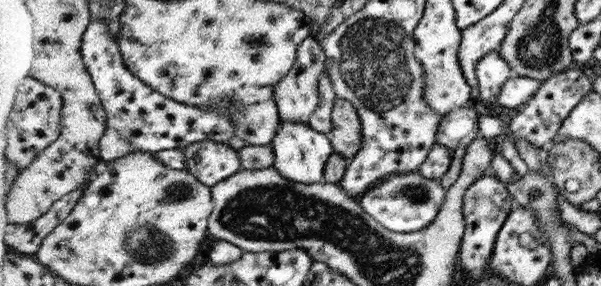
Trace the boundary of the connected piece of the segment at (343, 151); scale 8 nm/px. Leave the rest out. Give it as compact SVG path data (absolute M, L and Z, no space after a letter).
M339 99L334 101L331 113L332 129L327 134L333 150L345 159L351 159L361 150L362 129L357 109L351 101Z

